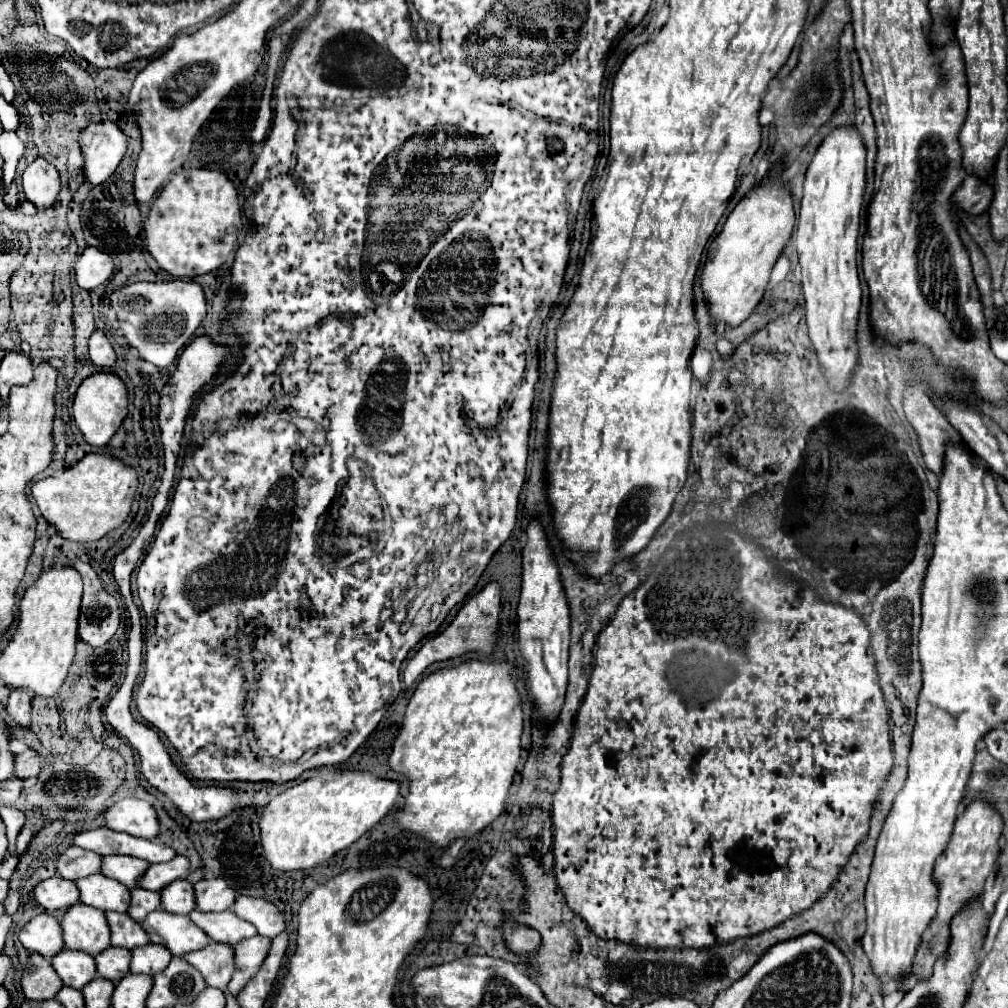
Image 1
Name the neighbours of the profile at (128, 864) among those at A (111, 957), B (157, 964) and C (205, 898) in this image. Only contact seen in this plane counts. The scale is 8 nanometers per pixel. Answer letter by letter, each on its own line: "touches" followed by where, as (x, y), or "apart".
A: apart
B: apart
C: apart

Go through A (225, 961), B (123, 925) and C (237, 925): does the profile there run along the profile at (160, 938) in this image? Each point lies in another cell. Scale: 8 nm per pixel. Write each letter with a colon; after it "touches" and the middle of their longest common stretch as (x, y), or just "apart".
A: touches (197, 950)
B: touches (146, 932)
C: touches (199, 927)

